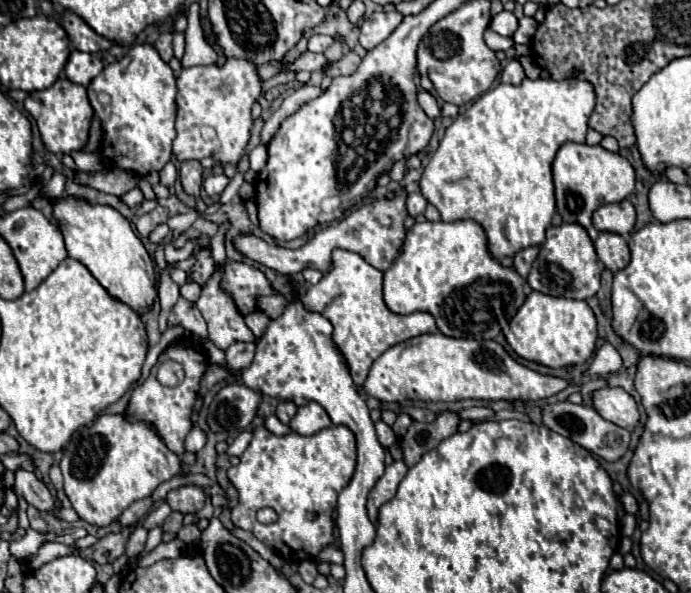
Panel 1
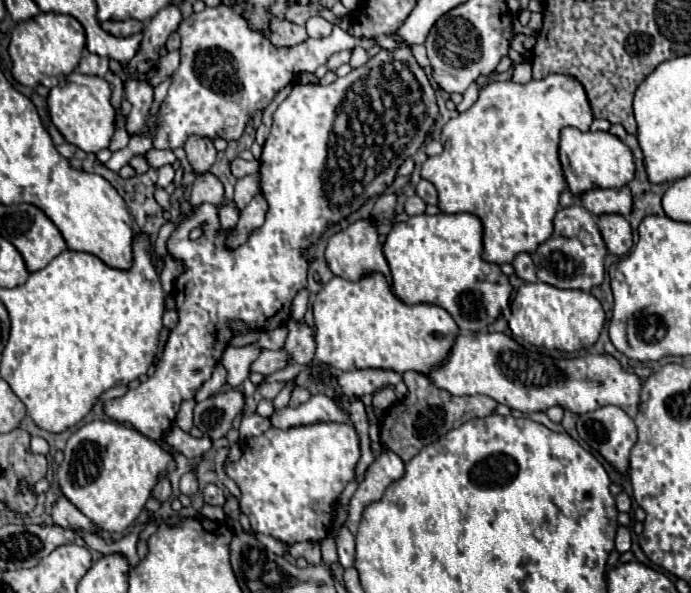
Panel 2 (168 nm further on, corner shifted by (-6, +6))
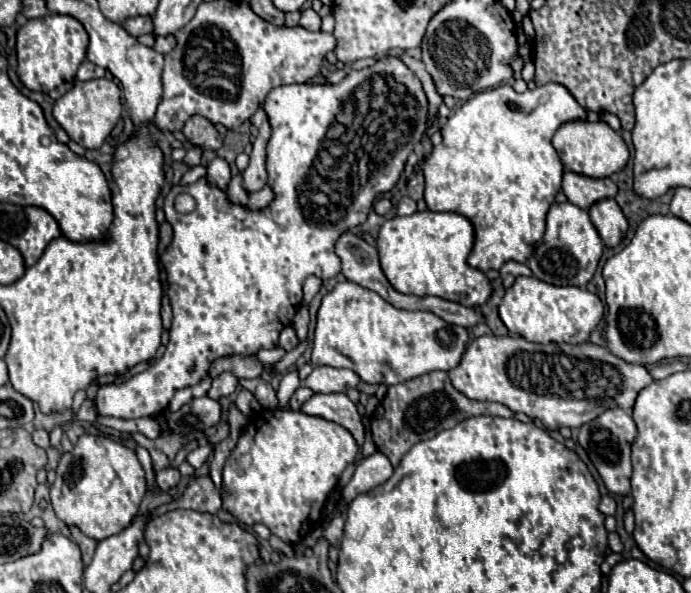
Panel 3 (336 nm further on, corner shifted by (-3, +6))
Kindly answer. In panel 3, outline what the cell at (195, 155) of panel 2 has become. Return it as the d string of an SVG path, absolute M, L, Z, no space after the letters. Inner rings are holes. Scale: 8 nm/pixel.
M193 116L191 120L187 120L187 124L183 126L183 134L185 138L195 146L195 148L203 148L203 150L219 150L223 144L221 134L215 130L215 126L201 118L201 116Z

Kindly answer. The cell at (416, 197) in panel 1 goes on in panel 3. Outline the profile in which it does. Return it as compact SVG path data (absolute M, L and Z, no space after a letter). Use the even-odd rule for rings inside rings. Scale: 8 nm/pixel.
M403 196L401 202L399 202L399 206L397 206L397 214L399 214L399 216L411 216L411 214L415 214L415 212L417 212L415 200L411 200L409 196Z

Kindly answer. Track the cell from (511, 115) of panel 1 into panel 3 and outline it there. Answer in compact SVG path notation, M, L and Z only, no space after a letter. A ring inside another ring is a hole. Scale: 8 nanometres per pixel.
M549 82L549 84L543 84L543 86L537 86L533 90L527 90L523 94L515 92L509 84L503 84L503 86L497 86L497 88L489 88L489 90L483 90L479 94L475 94L473 98L469 98L459 110L455 110L447 124L441 128L441 134L443 134L443 146L445 148L433 148L433 152L427 156L425 164L423 164L423 176L425 176L425 202L429 206L429 210L433 212L457 212L457 214L463 214L465 218L471 220L473 228L475 228L475 246L469 254L469 264L473 268L479 268L483 272L487 270L499 270L507 260L515 260L515 262L527 262L527 258L531 256L535 244L543 238L543 232L545 232L545 216L547 216L547 210L549 206L553 204L555 200L555 194L561 190L561 180L563 180L563 164L559 160L559 156L551 156L551 136L555 134L555 130L565 124L565 122L573 122L573 120L585 120L587 118L587 112L579 106L579 102L571 96L571 92L563 86L563 84L557 84L557 82Z

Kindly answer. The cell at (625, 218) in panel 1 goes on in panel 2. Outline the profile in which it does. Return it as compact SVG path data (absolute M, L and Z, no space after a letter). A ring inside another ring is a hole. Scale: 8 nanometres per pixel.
M628 186L622 188L596 188L596 190L586 190L580 194L584 208L590 214L622 214L628 216L632 210L632 194Z

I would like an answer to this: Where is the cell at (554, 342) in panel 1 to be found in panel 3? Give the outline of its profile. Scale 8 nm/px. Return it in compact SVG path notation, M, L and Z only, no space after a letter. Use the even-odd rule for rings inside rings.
M535 276L517 278L505 292L499 306L499 316L511 334L519 334L529 342L539 344L581 344L587 342L591 332L603 318L603 302L589 290L577 286L553 286Z

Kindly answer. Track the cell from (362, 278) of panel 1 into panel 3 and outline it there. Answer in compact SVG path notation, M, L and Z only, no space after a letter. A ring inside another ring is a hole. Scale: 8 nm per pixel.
M337 282L321 300L313 338L313 366L349 368L367 384L399 384L433 370L451 370L459 364L469 332L451 326L433 312L399 310L379 294L355 282Z

